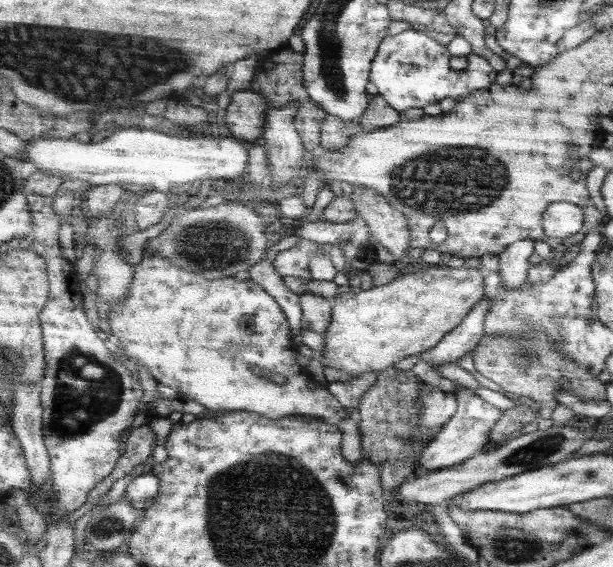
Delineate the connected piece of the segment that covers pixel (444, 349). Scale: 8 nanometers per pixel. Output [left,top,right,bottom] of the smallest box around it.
[420,294,491,365]

